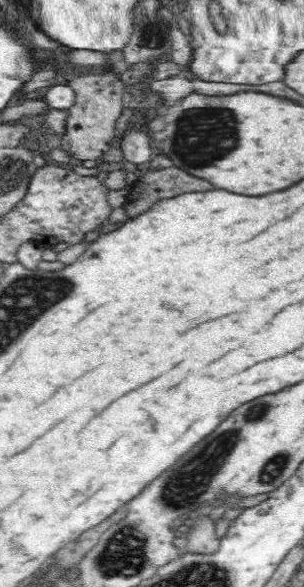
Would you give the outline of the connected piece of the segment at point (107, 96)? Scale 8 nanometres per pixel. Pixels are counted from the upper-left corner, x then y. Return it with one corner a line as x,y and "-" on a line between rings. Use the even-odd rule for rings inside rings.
106,73
101,76
84,75
73,79
66,83
74,90
74,105
68,109
65,132
62,135
60,153
66,158
74,157
80,161
87,159
99,160
100,157
110,149
110,145
116,135
116,121
124,110
122,104
122,96
120,91
124,91
124,87
120,87
120,79
112,73

